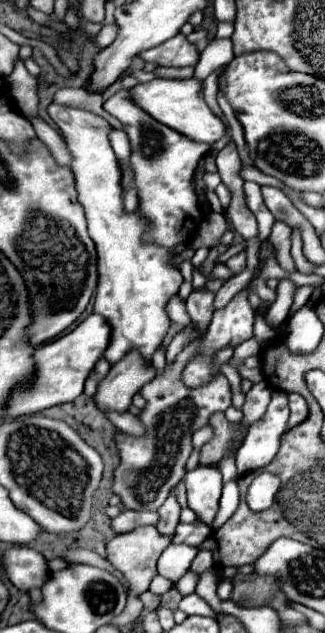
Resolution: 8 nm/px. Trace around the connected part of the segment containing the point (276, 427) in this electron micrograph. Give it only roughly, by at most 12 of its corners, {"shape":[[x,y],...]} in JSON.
{"shape":[[273,393],[237,451],[239,475],[265,467],[287,431],[287,397]]}

